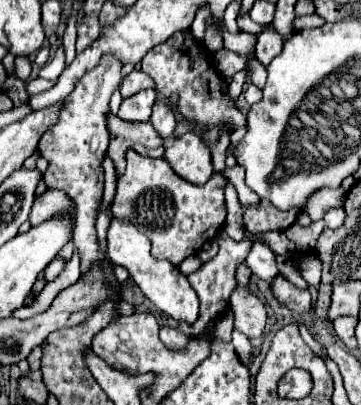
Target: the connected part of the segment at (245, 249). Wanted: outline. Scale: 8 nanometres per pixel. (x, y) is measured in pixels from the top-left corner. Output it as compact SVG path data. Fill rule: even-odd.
M220 232L220 234L218 234L218 244L220 244L218 254L216 254L212 260L204 262L204 264L200 266L200 270L196 270L196 272L192 272L192 274L188 276L188 280L190 280L190 284L192 284L192 288L196 290L198 300L200 300L200 314L198 314L198 318L196 318L194 324L178 324L178 322L176 322L174 328L180 330L182 334L190 336L190 338L204 336L206 330L208 330L208 322L210 322L210 320L218 320L220 314L224 314L224 312L228 310L228 306L230 306L230 294L238 288L238 282L236 282L236 268L246 260L246 256L248 256L248 252L250 252L250 248L252 248L252 242L250 242L250 240L236 242L236 240L232 240L226 232Z

